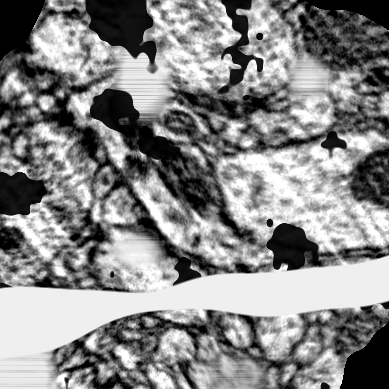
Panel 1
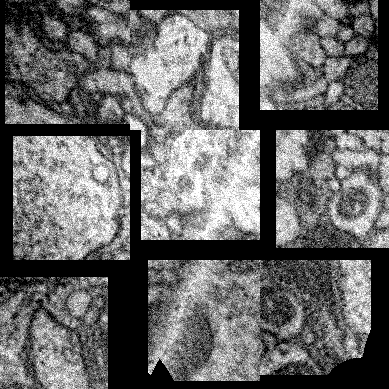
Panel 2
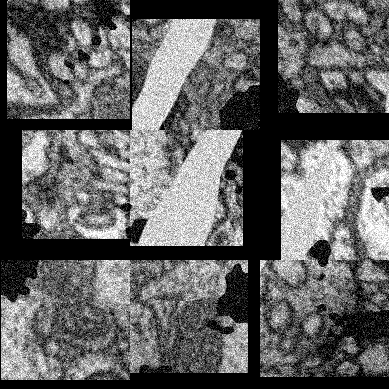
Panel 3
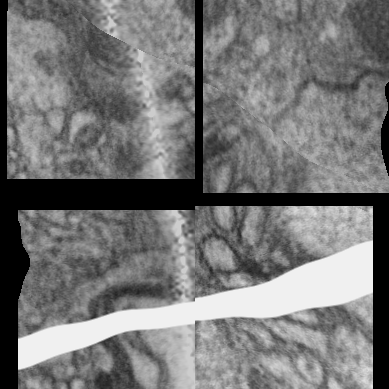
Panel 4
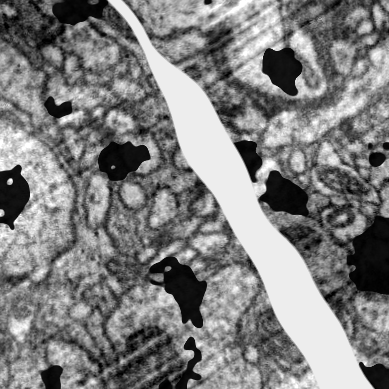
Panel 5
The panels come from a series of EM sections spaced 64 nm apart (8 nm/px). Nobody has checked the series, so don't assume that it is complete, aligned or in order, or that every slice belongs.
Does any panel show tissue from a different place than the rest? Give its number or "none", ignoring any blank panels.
1

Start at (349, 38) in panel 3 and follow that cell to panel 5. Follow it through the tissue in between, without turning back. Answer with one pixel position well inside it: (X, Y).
(132, 93)

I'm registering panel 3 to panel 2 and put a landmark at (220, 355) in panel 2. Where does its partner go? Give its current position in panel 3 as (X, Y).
(228, 363)

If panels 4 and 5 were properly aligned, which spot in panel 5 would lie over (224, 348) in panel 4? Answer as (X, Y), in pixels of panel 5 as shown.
(168, 51)

